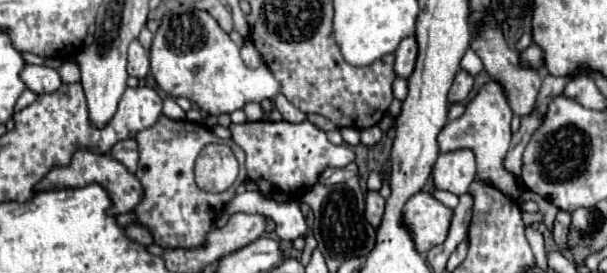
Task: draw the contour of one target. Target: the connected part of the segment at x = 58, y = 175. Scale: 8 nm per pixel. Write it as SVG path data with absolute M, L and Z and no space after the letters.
M77 150L77 154L73 154L73 162L69 162L69 166L57 166L57 170L51 170L45 178L41 178L37 182L35 192L53 190L53 188L81 188L81 186L87 186L93 182L97 182L99 186L103 186L107 190L107 194L113 202L113 206L109 208L109 214L113 214L113 216L131 212L143 196L143 188L141 188L139 180L121 162L109 158L107 154L95 154L89 150Z

